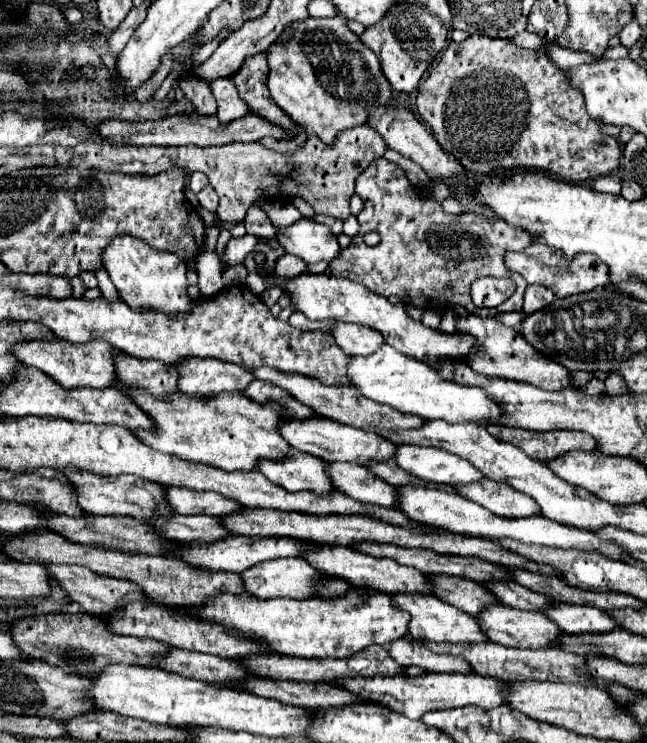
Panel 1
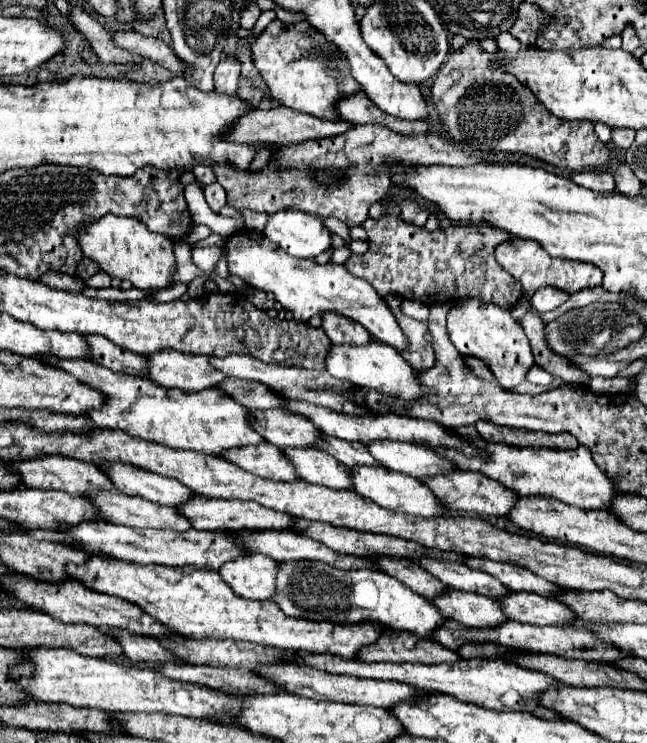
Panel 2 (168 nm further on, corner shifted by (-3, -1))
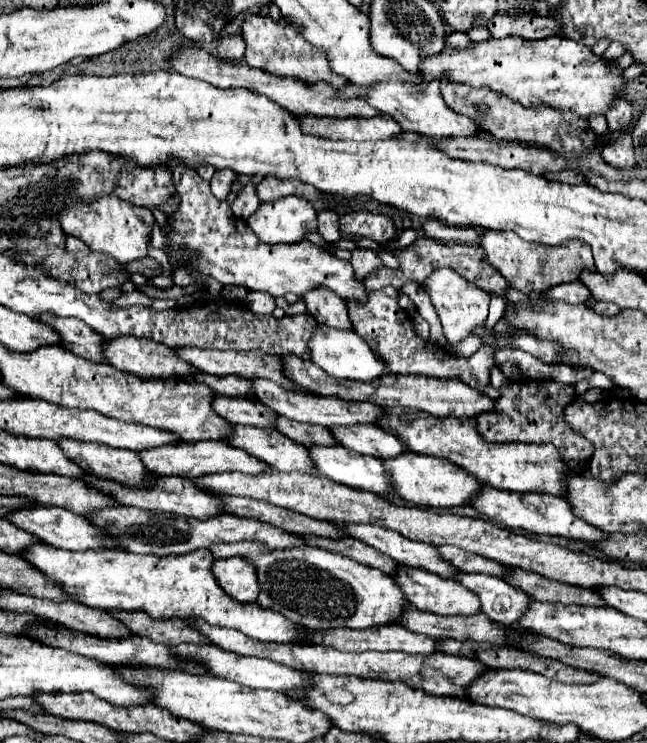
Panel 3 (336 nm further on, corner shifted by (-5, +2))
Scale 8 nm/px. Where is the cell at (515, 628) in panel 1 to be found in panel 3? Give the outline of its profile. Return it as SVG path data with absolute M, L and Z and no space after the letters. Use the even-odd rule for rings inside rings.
M400 565L400 573L392 577L402 593L406 593L408 603L420 611L430 611L438 615L476 615L480 613L480 601L474 593L464 589L452 579L444 579L436 573L428 573L426 569L412 569L408 565Z

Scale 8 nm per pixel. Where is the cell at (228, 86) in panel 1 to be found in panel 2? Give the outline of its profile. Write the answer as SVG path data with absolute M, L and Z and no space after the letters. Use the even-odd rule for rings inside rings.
M236 58L222 60L214 72L216 92L234 96L238 92L238 80L240 80L240 62Z

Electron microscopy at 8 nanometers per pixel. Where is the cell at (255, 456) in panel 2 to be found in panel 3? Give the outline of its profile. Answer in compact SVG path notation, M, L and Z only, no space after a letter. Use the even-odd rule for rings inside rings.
M198 441L192 445L162 445L162 447L154 447L154 449L144 449L140 451L140 461L144 463L146 469L150 469L150 473L156 475L180 475L186 479L198 479L204 475L214 475L214 473L248 473L248 475L258 475L266 469L264 461L258 461L256 457L250 457L246 451L236 449L232 445L228 445L226 441Z

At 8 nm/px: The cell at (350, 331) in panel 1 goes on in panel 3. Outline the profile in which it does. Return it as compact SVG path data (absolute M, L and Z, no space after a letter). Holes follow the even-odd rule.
M312 289L312 293L304 293L302 299L320 325L334 329L352 329L344 301L340 301L340 297L336 297L336 293L330 289Z

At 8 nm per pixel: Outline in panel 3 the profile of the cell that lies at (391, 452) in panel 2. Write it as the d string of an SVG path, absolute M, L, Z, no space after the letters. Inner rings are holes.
M350 425L348 429L332 429L336 443L344 445L362 455L372 455L378 459L398 457L400 453L408 451L398 437L380 429L378 425Z

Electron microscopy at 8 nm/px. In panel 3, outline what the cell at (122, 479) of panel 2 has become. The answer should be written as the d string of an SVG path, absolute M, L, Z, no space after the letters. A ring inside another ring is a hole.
M58 439L56 441L62 453L80 465L86 473L96 477L116 479L122 483L136 483L144 481L150 473L144 469L136 451L130 449L112 449L100 443L84 443L74 439Z

